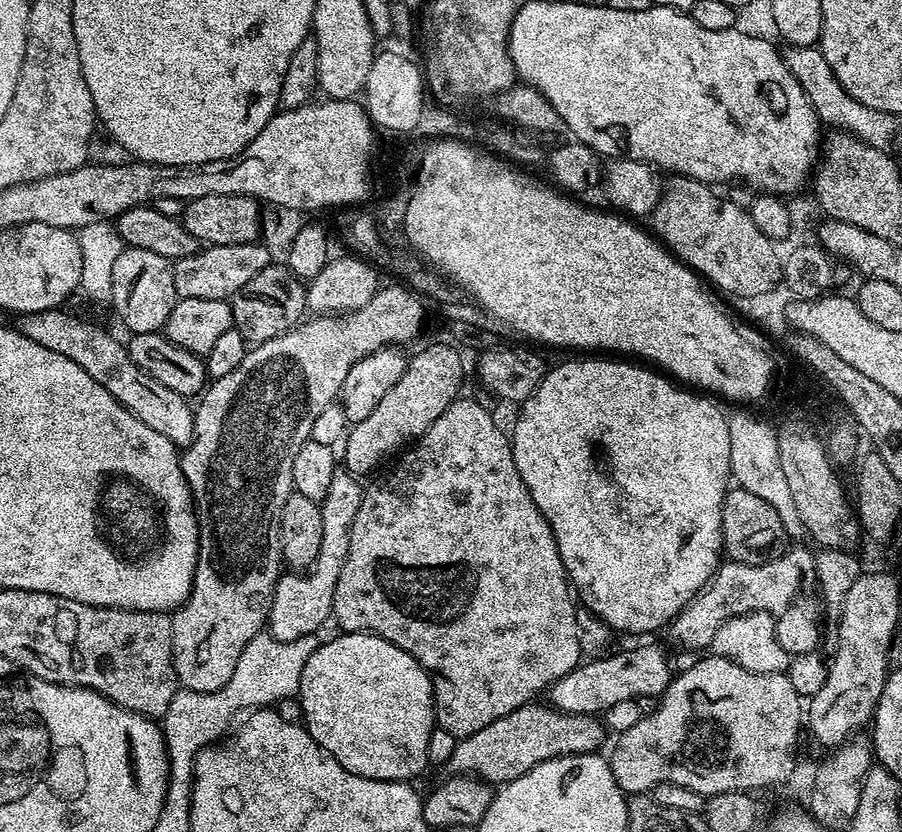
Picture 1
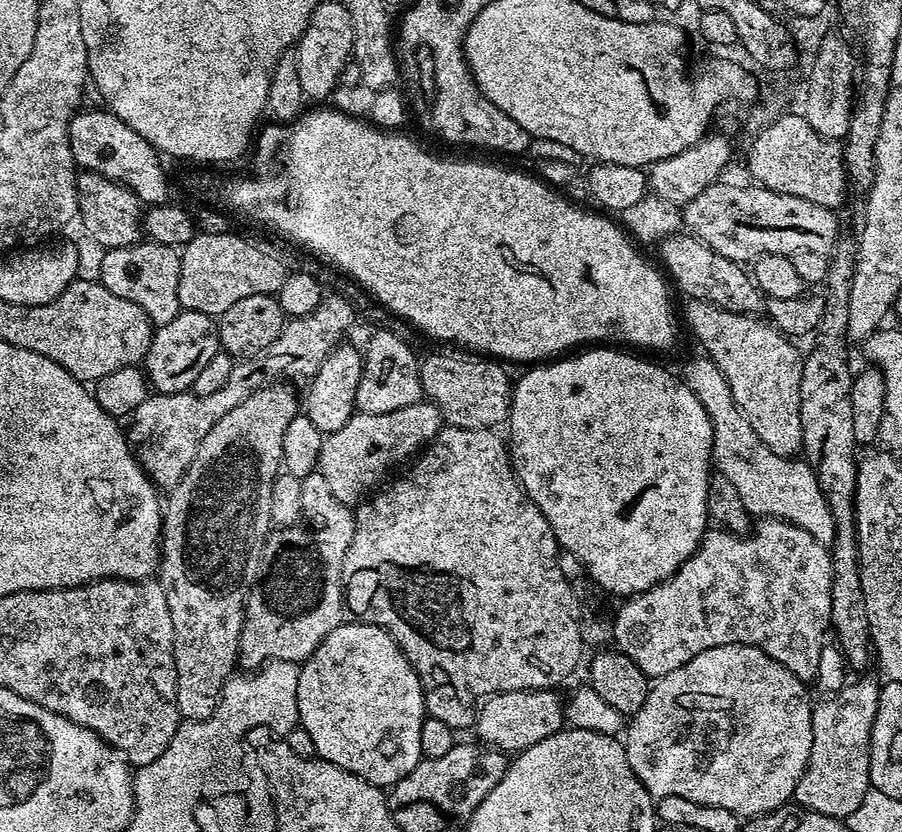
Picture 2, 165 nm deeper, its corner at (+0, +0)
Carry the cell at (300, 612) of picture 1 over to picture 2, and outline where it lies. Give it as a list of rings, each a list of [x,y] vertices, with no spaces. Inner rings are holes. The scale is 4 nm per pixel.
[[[317,470],[302,479],[302,516],[289,528],[277,527],[269,532],[262,550],[260,578],[252,588],[244,606],[244,625],[240,635],[239,667],[255,670],[269,660],[303,662],[345,619],[344,575],[342,562],[354,538],[356,517],[349,505],[338,502],[326,478]]]

